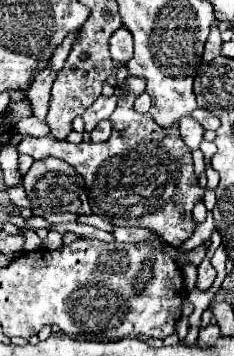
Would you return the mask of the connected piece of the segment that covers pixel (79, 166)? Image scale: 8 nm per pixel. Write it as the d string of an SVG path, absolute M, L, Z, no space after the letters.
M130 76L126 80L128 94L118 102L112 114L112 136L102 144L58 142L52 136L32 138L22 136L18 154L28 154L34 160L56 156L68 162L86 182L92 214L102 216L114 226L142 226L162 236L172 246L182 246L194 232L192 224L180 224L180 208L192 212L196 200L204 196L194 176L192 152L184 144L178 124L172 128L158 126L150 114L134 112L134 100L144 92L144 82Z

